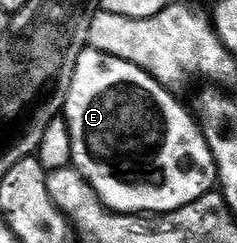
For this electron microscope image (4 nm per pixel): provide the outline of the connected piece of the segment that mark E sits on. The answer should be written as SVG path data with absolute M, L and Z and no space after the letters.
M86 46L83 54L79 54L79 62L75 66L73 81L69 87L69 93L65 99L63 117L70 132L72 167L83 174L85 181L95 190L97 197L111 209L112 212L127 212L130 214L160 214L163 212L174 212L199 198L203 198L208 192L218 187L216 160L212 156L211 146L201 125L195 119L194 113L189 112L172 96L170 89L160 84L151 74L139 70L131 62L123 62L123 58L115 58L103 54L99 50Z

